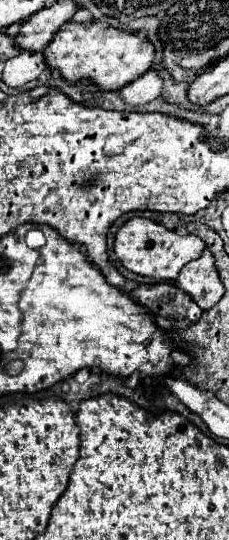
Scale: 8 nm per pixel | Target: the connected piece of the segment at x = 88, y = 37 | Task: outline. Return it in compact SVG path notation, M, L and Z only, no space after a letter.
M68 22L44 48L44 54L46 64L54 70L60 70L70 84L90 78L106 90L120 90L152 68L156 48L148 38L140 38L136 32L128 32L126 28L112 28L104 22Z

